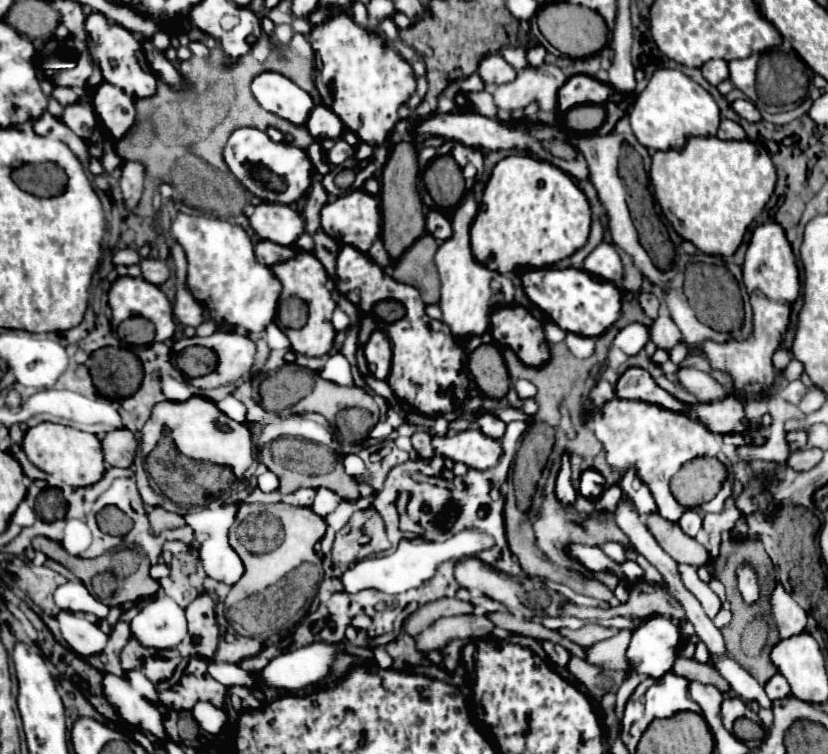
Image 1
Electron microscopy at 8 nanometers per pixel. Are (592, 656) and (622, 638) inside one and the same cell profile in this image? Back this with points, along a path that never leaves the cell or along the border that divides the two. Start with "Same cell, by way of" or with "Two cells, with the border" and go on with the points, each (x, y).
Same cell, by way of (607, 652)

